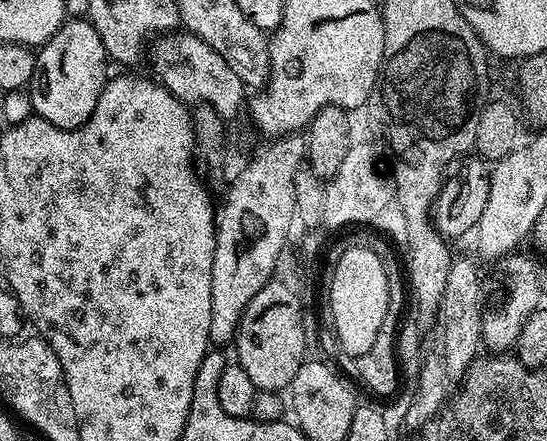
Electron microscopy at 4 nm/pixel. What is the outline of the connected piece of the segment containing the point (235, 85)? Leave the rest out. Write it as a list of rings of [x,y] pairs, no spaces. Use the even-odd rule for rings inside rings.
[[[179,32],[159,36],[151,46],[150,58],[152,57],[160,83],[187,107],[206,103],[212,105],[226,121],[236,118],[241,109],[243,112],[246,103],[245,84],[210,45],[190,32]]]

